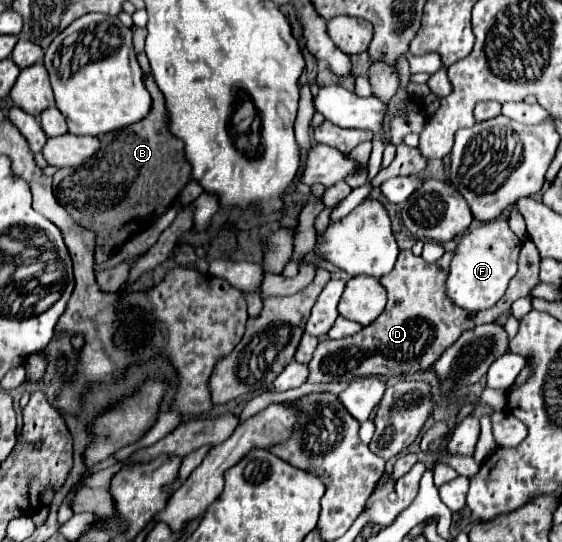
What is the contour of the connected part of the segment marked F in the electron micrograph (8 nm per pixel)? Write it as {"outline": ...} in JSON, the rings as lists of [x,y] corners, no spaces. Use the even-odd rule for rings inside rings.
{"outline":[[[498,217],[494,221],[482,223],[480,227],[468,231],[454,253],[450,263],[450,275],[446,281],[450,299],[468,311],[488,309],[494,305],[506,291],[510,279],[516,275],[516,261],[522,249],[522,241],[510,231],[508,221]]]}

